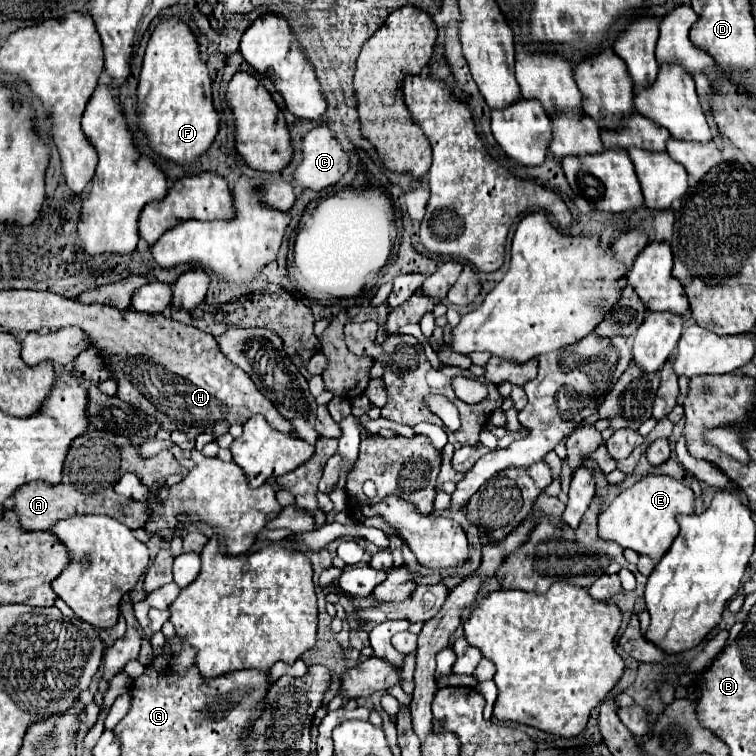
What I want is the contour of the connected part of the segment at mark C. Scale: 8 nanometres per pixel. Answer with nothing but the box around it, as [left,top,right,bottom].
[294,124,348,192]

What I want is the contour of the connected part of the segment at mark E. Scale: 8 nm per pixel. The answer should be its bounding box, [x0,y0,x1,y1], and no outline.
[598,474,694,562]

